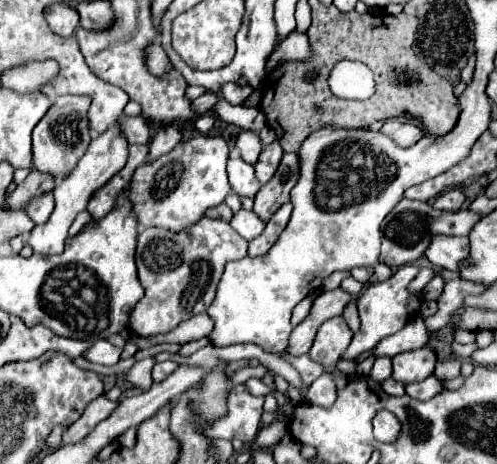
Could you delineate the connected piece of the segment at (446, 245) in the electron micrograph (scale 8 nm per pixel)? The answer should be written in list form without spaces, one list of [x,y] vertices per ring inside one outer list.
[[[433,236],[429,248],[425,250],[425,256],[435,266],[457,272],[459,262],[469,256],[469,240],[455,236]]]

